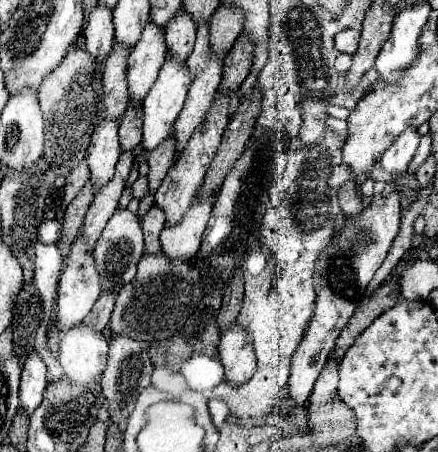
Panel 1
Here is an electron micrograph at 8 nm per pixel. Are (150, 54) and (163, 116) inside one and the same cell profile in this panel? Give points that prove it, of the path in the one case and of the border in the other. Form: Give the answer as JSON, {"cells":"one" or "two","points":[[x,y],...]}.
{"cells":"two","points":[[142,102],[155,84],[159,71],[163,63],[168,59],[168,56]]}

